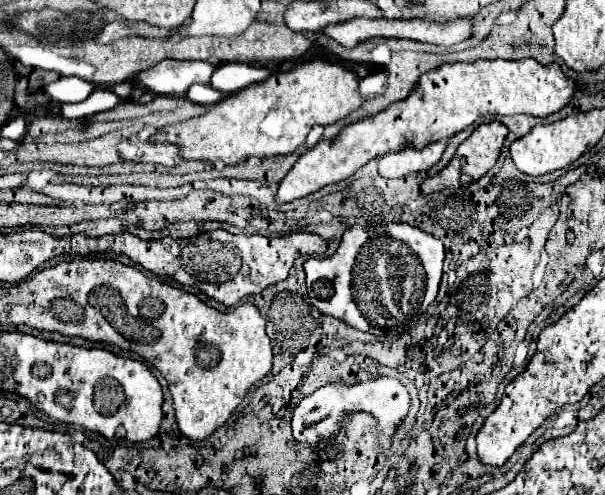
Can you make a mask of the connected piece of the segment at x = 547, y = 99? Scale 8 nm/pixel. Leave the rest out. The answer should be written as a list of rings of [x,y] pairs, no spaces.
[[[476,60],[472,64],[444,64],[432,70],[432,74],[424,74],[424,78],[420,78],[412,98],[396,102],[376,116],[354,122],[334,140],[320,140],[314,148],[304,152],[280,182],[274,202],[286,204],[304,198],[328,184],[350,178],[376,156],[400,150],[406,144],[424,148],[462,132],[484,116],[528,114],[546,118],[560,112],[568,100],[574,98],[576,90],[578,84],[554,62],[546,66],[534,60]]]

